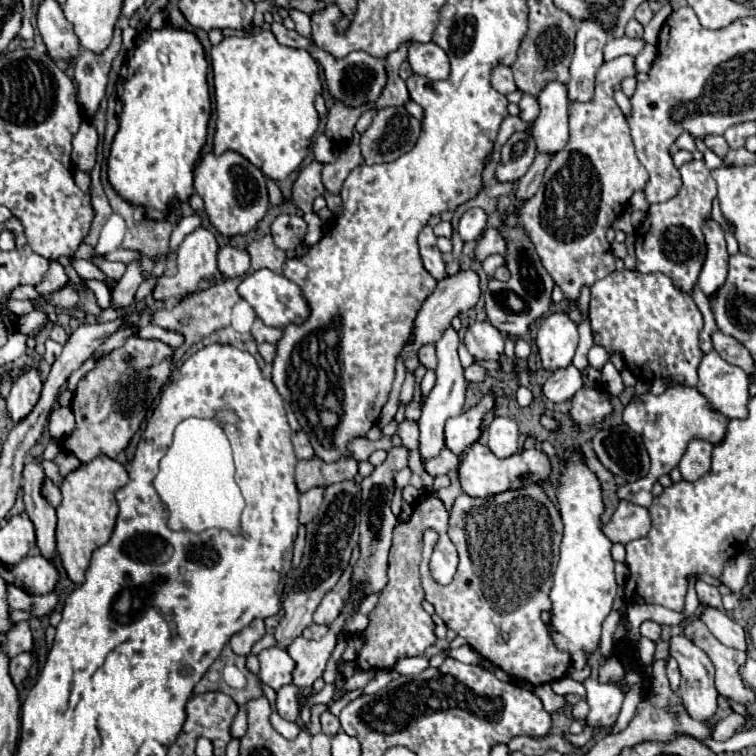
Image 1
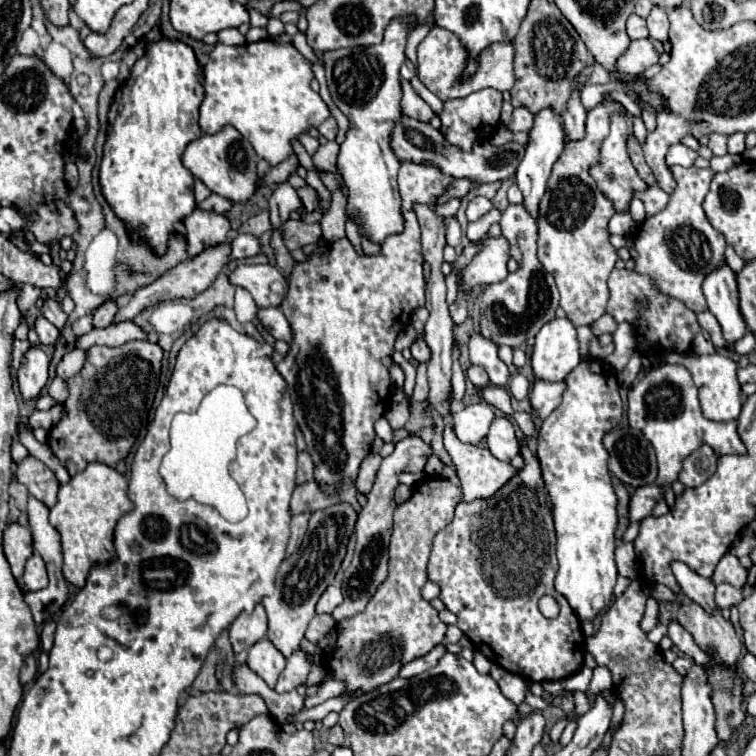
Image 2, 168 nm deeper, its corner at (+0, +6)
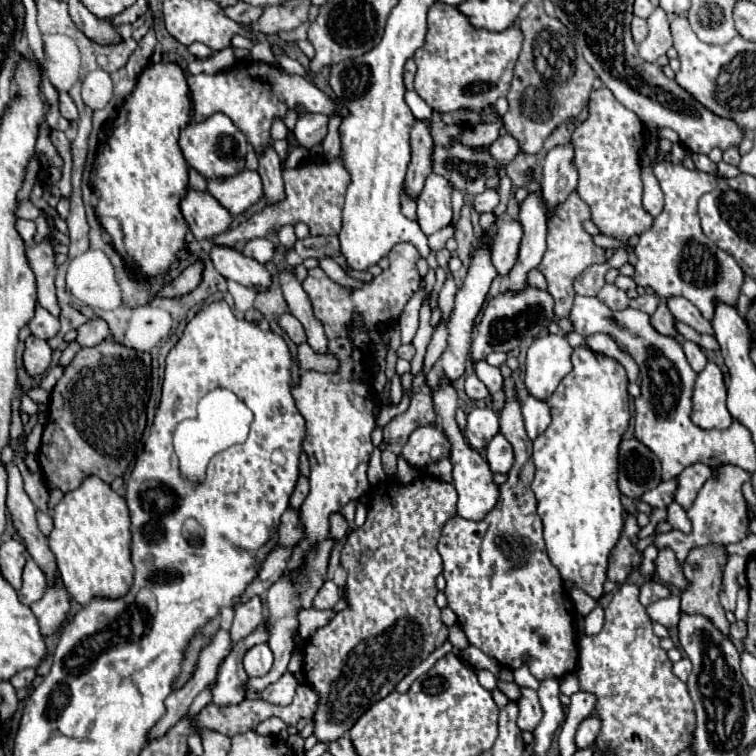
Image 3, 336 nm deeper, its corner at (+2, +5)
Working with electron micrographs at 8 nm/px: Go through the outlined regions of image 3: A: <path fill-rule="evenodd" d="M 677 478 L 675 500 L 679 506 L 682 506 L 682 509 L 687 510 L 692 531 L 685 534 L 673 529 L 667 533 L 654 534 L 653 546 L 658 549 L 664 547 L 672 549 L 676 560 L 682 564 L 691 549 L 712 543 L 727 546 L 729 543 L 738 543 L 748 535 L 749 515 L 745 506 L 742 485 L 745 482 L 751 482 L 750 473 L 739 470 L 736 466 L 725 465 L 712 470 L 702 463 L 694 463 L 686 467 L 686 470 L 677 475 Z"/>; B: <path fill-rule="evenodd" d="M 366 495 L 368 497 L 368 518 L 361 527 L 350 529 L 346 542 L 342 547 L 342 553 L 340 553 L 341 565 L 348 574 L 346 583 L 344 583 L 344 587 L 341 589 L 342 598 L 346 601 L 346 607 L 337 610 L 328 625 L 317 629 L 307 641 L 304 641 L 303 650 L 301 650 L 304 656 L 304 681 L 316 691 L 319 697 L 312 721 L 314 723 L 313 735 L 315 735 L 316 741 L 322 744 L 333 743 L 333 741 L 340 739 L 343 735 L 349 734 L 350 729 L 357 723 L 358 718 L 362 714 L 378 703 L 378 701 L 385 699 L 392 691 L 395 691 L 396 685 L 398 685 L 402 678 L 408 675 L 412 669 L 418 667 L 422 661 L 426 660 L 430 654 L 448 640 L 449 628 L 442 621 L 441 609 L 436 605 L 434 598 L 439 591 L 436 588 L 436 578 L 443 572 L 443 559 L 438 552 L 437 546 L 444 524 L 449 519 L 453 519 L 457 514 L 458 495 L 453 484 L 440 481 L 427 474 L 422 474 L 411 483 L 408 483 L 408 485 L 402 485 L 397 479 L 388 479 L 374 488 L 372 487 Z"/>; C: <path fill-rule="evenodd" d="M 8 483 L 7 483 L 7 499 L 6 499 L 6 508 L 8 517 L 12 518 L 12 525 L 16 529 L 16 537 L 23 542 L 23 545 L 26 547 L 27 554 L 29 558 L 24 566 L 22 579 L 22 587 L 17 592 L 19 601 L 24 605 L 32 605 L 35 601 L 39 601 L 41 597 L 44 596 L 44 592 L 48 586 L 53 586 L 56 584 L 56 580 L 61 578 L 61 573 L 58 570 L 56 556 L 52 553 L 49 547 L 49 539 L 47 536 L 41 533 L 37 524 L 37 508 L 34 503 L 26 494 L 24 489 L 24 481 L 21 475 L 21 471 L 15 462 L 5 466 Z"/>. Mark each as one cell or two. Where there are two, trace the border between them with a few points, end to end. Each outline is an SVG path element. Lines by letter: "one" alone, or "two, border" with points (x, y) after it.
A: two, border (713, 470), (699, 488), (689, 510)
B: one
C: two, border (29, 558), (43, 572), (49, 585)

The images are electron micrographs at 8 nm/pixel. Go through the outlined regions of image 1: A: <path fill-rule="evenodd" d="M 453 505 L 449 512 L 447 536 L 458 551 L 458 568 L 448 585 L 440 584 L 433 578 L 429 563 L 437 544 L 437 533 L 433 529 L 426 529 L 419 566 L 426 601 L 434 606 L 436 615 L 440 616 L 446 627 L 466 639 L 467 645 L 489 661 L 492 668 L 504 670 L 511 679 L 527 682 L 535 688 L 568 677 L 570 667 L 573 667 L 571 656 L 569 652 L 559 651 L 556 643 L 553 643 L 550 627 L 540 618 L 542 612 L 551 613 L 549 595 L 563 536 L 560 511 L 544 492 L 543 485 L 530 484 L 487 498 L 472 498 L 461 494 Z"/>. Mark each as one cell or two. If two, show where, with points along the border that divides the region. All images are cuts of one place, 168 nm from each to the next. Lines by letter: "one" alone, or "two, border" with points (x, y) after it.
A: one

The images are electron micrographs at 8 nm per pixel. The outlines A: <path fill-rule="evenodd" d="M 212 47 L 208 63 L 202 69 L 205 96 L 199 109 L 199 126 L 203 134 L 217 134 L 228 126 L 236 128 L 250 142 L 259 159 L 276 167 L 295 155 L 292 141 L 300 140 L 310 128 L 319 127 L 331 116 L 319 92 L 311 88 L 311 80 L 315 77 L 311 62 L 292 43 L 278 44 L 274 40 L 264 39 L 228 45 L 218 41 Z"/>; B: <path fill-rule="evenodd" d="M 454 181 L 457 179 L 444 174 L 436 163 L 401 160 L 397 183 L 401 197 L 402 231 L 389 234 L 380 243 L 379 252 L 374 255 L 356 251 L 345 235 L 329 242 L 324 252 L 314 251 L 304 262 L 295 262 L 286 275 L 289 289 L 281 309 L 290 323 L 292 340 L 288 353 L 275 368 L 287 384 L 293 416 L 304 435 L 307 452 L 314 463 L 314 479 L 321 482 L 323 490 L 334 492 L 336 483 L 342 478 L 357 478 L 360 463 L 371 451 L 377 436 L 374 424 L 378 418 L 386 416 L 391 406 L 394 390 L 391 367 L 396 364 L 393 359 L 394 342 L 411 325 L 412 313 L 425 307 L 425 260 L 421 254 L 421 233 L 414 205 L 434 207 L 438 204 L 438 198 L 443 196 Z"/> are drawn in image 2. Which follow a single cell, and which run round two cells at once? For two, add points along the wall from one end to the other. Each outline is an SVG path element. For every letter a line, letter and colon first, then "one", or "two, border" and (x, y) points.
A: one
B: one

